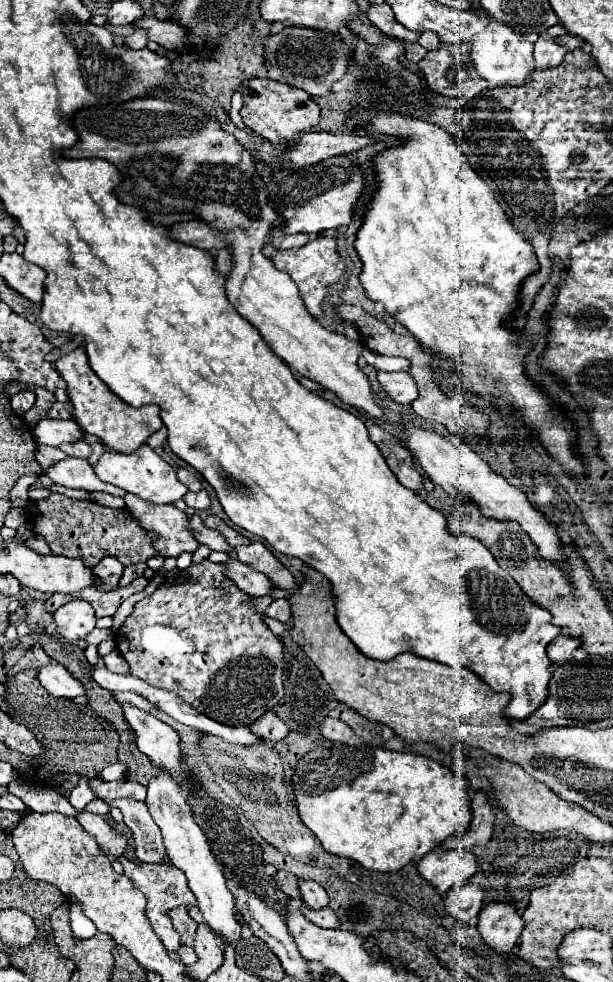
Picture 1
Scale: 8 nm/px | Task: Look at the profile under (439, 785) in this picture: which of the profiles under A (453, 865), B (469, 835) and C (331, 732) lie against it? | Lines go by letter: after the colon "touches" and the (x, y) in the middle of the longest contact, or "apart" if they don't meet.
A: touches (427, 853)
B: touches (466, 828)
C: touches (340, 743)

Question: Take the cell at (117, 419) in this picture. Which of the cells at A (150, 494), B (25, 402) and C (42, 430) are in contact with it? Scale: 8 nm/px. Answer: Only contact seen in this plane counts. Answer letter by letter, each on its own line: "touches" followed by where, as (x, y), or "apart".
A: touches (125, 451)
B: apart
C: touches (79, 427)

